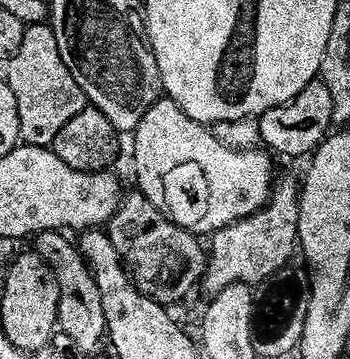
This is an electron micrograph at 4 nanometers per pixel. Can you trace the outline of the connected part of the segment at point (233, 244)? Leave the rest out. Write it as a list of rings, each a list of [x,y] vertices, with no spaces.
[[[279,179],[277,183],[275,183],[273,193],[270,198],[269,204],[266,207],[260,209],[256,214],[252,214],[248,218],[244,218],[243,220],[238,220],[235,224],[229,224],[227,228],[222,228],[220,231],[213,233],[212,239],[214,240],[210,244],[208,244],[208,263],[206,266],[206,271],[200,281],[201,291],[207,292],[207,297],[213,298],[218,296],[224,290],[228,290],[228,286],[232,286],[233,284],[248,284],[251,286],[257,286],[262,283],[263,280],[267,280],[269,276],[275,276],[277,272],[283,271],[287,267],[286,264],[290,259],[293,258],[294,252],[296,256],[296,249],[299,247],[298,242],[298,223],[300,222],[300,206],[298,205],[298,201],[300,199],[300,184],[296,179],[294,180],[282,180]]]

